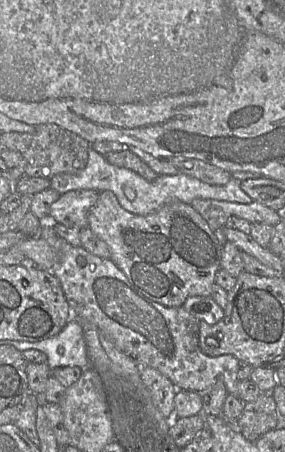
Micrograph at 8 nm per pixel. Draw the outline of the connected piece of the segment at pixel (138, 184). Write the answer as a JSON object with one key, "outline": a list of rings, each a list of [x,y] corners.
{"outline":[[[92,146],[88,150],[88,163],[82,172],[71,174],[57,174],[51,180],[51,188],[61,195],[73,190],[94,190],[97,192],[112,191],[119,204],[128,212],[146,216],[158,211],[165,204],[172,201],[180,201],[190,204],[195,199],[214,199],[220,201],[249,204],[253,200],[240,186],[242,180],[262,177],[252,172],[234,172],[231,179],[225,185],[210,185],[184,174],[158,175],[153,181],[148,181],[132,170],[110,164],[103,155],[95,151]]]}

